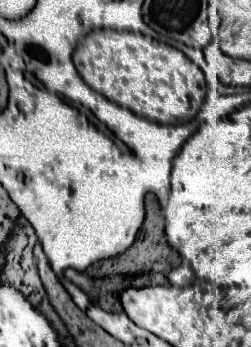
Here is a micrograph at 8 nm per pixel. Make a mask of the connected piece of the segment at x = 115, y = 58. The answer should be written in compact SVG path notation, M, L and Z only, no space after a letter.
M96 29L84 35L74 53L74 65L94 91L156 123L186 123L200 111L206 99L206 77L202 69L182 51L140 33Z

